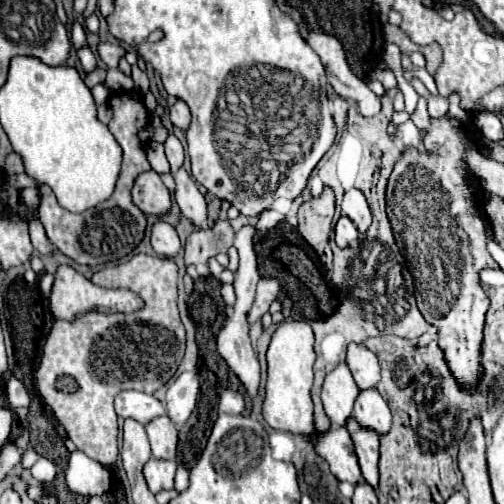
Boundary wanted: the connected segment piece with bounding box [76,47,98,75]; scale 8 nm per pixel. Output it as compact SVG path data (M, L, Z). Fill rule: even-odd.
M90 47L78 49L76 53L78 53L78 57L80 57L82 65L84 65L84 73L86 73L86 75L98 69L98 63L96 63L96 53L92 53L92 51L90 51Z

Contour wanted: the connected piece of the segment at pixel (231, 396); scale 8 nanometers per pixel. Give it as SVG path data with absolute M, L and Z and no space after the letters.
M224 389L220 395L220 403L218 403L218 411L220 413L228 413L228 415L238 415L244 411L244 397L238 391L230 391Z

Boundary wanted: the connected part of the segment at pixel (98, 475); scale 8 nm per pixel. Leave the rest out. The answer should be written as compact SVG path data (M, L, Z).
M82 451L70 455L66 469L66 483L74 493L80 495L102 495L110 487L110 473L94 459L88 459Z

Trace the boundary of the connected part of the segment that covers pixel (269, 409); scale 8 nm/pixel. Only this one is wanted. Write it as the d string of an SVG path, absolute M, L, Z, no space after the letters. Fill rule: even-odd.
M284 321L272 335L268 345L266 361L268 361L268 375L266 375L266 393L262 401L262 415L266 423L278 431L288 431L294 435L312 435L314 433L314 419L312 419L312 399L310 387L314 379L314 333L306 321Z

